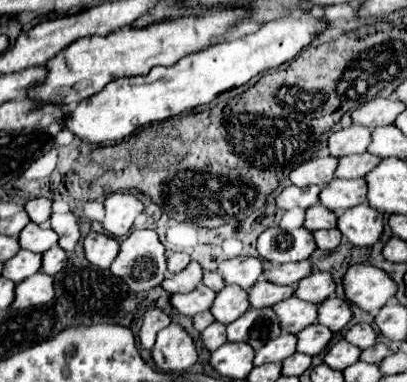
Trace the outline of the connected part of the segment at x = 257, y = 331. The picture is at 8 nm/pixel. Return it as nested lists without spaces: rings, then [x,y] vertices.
[[[250,308],[238,320],[228,324],[228,342],[246,342],[260,350],[266,342],[278,338],[282,332],[280,320],[272,308]]]

